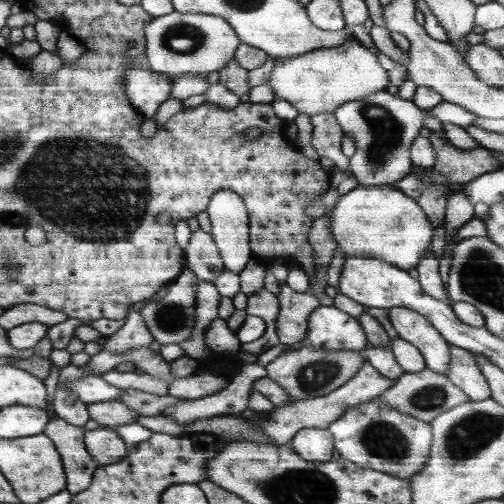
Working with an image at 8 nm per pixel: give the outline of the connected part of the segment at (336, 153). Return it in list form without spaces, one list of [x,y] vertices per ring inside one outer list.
[[[323,112],[311,115],[311,121],[314,125],[311,144],[319,156],[334,160],[340,170],[350,169],[349,158],[341,149],[344,132],[336,117],[331,112]]]

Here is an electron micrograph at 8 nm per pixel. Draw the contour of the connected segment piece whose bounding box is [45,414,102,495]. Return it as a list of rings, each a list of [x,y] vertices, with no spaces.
[[[55,414],[45,433],[55,440],[59,451],[63,453],[69,480],[66,490],[73,495],[88,490],[102,464],[88,450],[86,428],[76,426]]]

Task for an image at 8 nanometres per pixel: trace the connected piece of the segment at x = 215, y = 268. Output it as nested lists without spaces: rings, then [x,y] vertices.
[[[204,229],[194,231],[186,256],[187,268],[199,274],[200,279],[214,284],[228,270],[218,242],[214,241],[212,233]]]

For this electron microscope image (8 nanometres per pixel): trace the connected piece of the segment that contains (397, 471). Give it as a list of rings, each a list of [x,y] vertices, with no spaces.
[[[378,398],[344,411],[327,429],[332,433],[338,454],[364,468],[409,479],[419,474],[430,460],[433,443],[431,424],[404,414]]]

